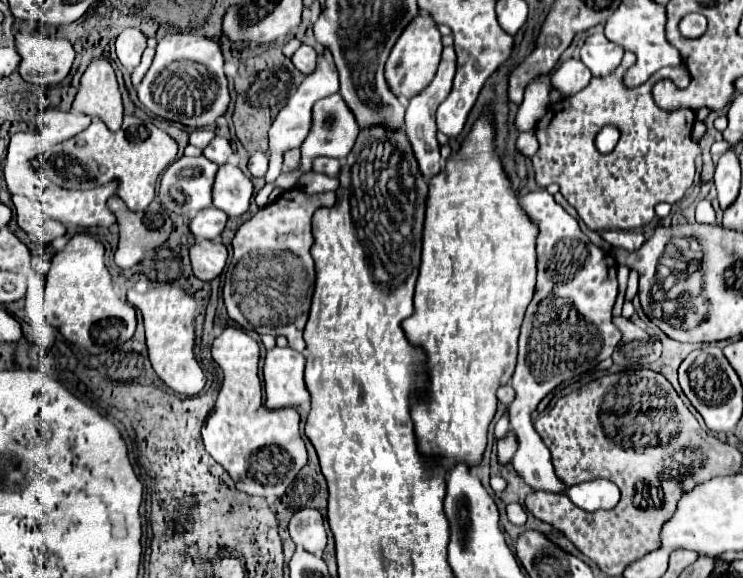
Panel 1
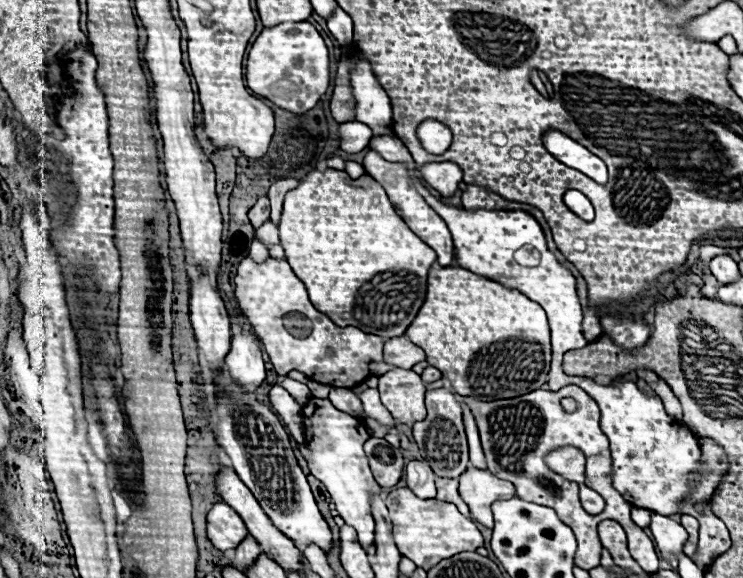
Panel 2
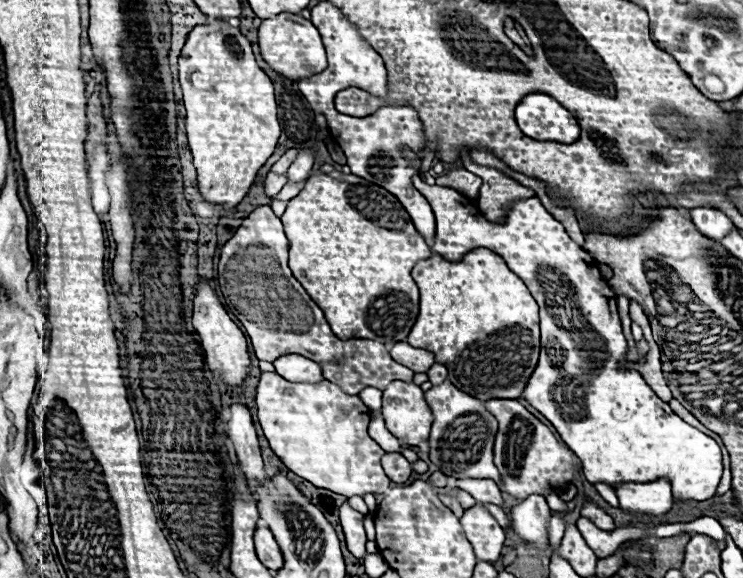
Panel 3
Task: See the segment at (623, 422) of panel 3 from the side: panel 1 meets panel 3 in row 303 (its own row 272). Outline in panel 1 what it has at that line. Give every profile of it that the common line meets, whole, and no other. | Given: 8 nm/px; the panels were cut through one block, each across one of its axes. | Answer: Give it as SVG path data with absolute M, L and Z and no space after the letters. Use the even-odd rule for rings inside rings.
M541 188L520 196L519 203L530 222L538 228L538 280L534 298L526 310L526 318L522 324L518 366L512 376L516 398L508 406L508 418L518 440L518 450L512 458L512 466L532 490L564 494L586 512L610 510L620 500L618 486L604 478L596 478L576 486L564 484L554 474L550 452L542 438L536 434L530 412L536 410L540 400L560 382L592 370L602 360L610 358L612 350L618 346L620 332L612 324L612 306L618 294L616 262L608 252L602 252L588 240L578 222L560 204L554 202L552 194L548 194L546 189Z

